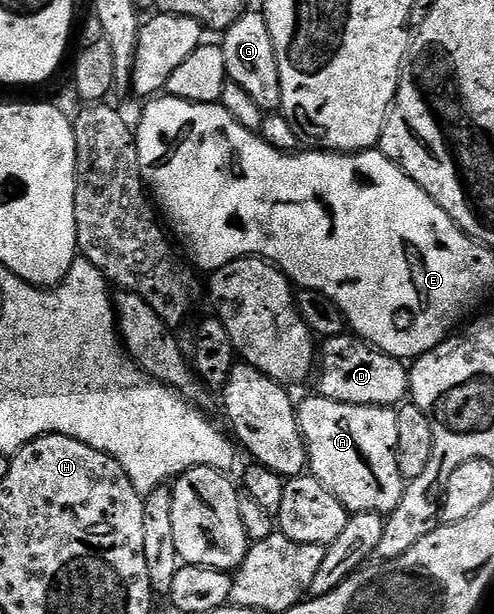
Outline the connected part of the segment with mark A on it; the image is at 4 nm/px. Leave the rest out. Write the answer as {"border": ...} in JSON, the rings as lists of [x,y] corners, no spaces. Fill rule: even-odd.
{"border":[[[312,394],[308,400],[297,404],[301,434],[307,443],[307,462],[310,475],[328,488],[347,507],[348,513],[378,512],[390,514],[401,502],[405,481],[397,470],[397,411],[395,408],[357,406],[345,402],[333,402],[329,398]]]}

